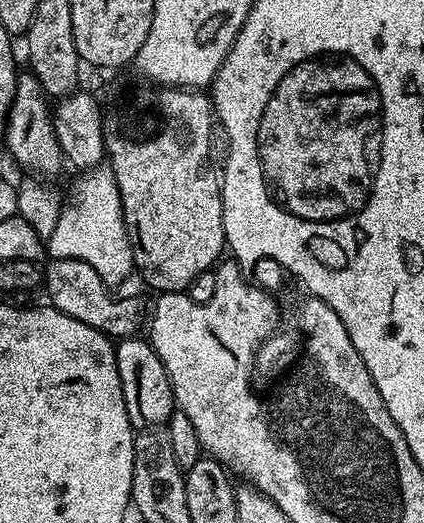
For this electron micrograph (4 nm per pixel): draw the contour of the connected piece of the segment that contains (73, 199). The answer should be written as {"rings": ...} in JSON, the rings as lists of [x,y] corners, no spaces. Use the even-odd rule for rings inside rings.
{"rings":[[[107,165],[92,167],[76,176],[73,188],[69,191],[68,202],[61,208],[59,225],[47,240],[47,247],[53,259],[79,258],[91,265],[108,285],[121,283],[134,274],[133,242],[125,227],[123,205],[119,197],[113,170]]]}

